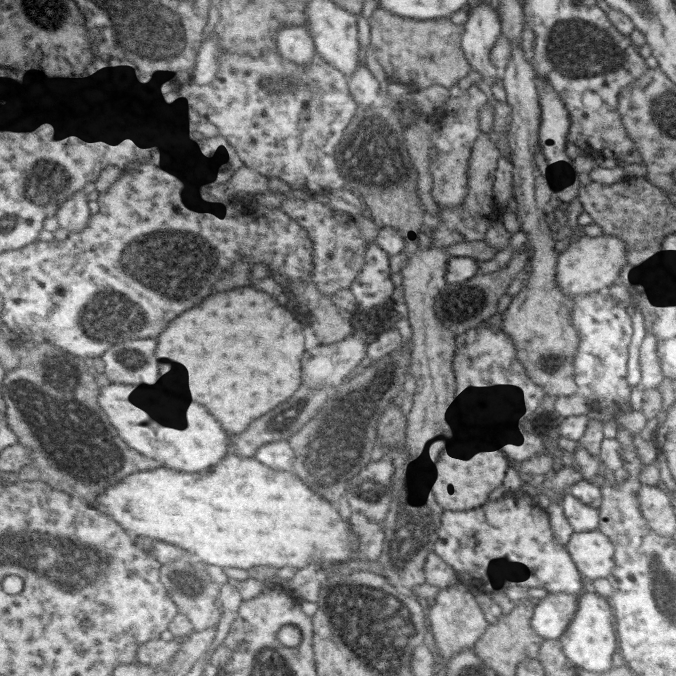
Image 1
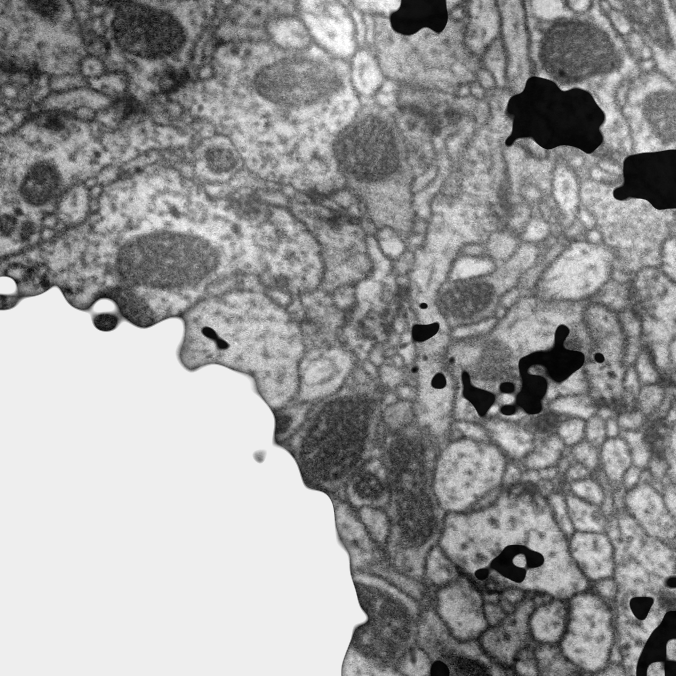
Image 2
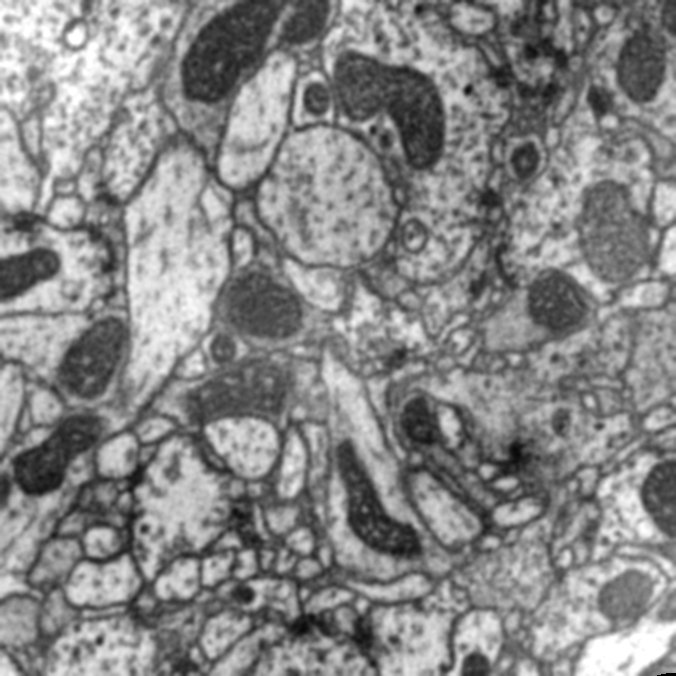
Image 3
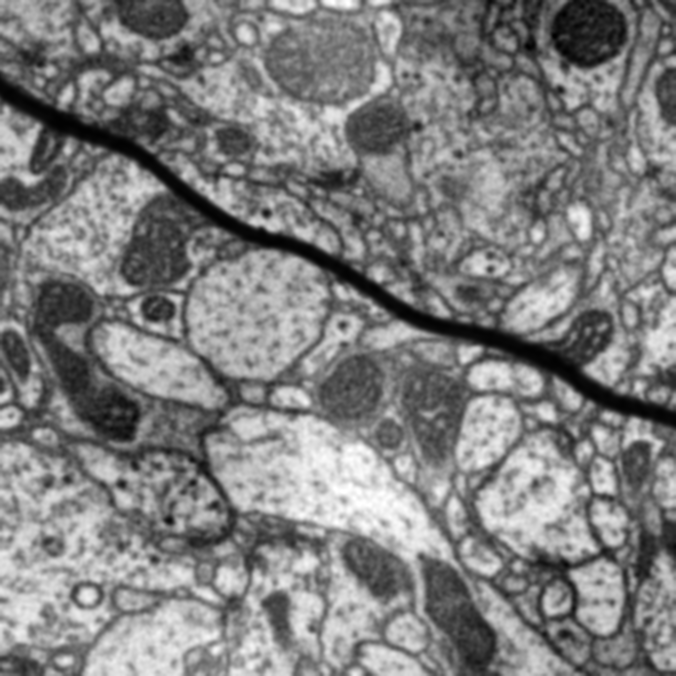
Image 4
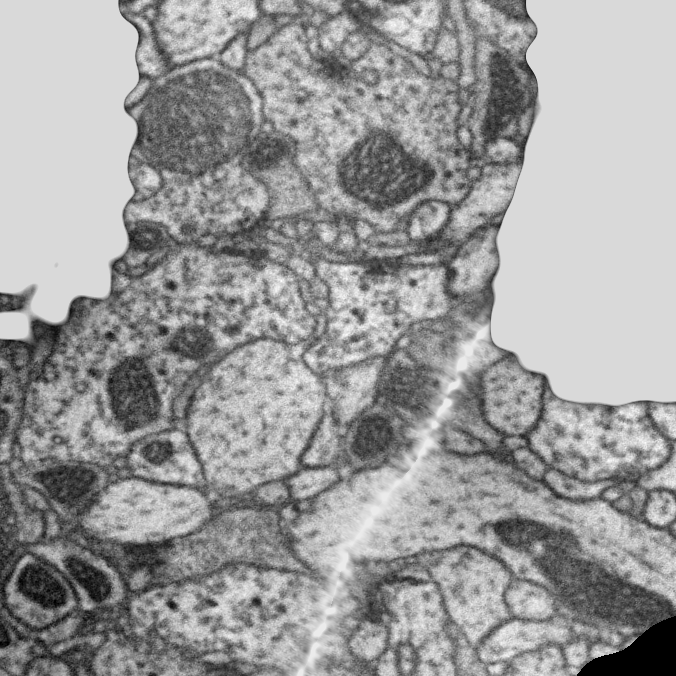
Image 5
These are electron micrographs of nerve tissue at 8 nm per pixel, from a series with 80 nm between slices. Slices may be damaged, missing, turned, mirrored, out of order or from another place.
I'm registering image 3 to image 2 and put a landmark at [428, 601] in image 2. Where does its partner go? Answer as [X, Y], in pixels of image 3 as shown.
[112, 422]

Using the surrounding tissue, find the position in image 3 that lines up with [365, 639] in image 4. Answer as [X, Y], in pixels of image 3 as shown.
[29, 357]

